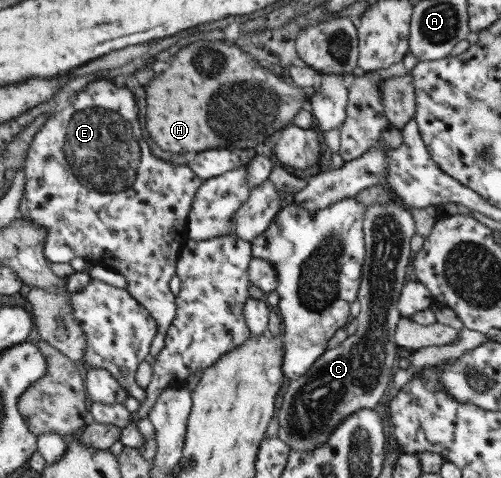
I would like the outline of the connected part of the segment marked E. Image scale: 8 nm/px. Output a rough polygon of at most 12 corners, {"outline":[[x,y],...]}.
{"outline":[[101,78],[29,143],[17,217],[158,327],[203,179]]}

